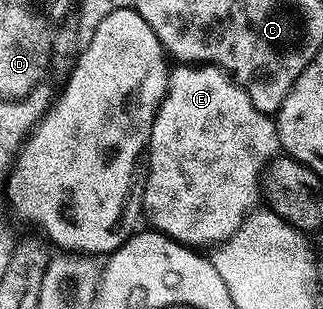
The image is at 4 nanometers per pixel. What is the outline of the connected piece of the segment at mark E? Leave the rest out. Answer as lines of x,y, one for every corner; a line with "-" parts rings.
180,64
168,75
168,90
156,113
146,147
148,179
144,182
144,210
153,227
189,248
215,247
240,230
262,194
262,175
281,149
276,123
250,100
247,89
233,75
211,64

